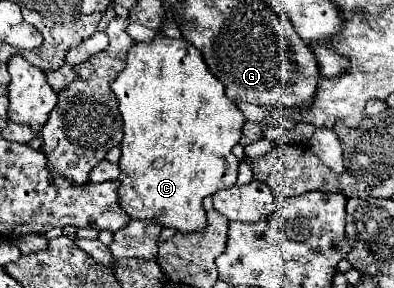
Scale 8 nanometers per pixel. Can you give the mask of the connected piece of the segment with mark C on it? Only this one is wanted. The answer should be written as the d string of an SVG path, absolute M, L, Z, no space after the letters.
M163 31L151 43L135 43L129 49L127 67L113 81L111 89L117 95L125 123L117 203L121 203L131 219L149 219L161 227L177 229L183 235L201 231L207 225L203 199L237 181L239 159L233 155L233 147L239 143L245 123L241 109L225 97L223 83L213 79L211 71L207 71L201 53L189 41L169 39Z

